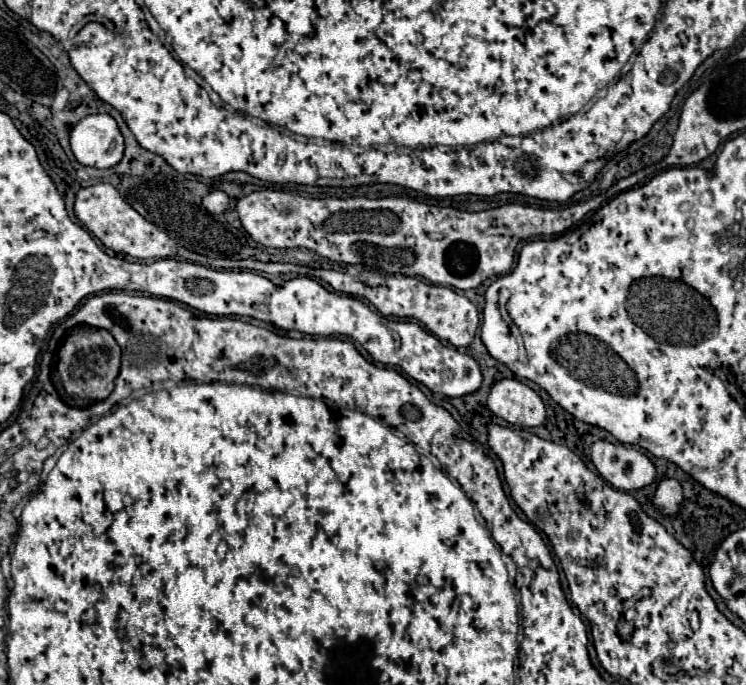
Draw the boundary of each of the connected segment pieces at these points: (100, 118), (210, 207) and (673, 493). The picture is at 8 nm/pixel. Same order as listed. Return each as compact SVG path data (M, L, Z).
M87 115L71 127L71 151L81 165L107 169L123 159L123 137L111 115Z
M211 191L209 195L203 197L203 207L209 213L223 213L227 209L227 205L229 205L229 197L223 191Z
M675 479L659 481L655 501L653 501L655 507L659 507L663 513L677 513L681 501L683 501L683 491Z

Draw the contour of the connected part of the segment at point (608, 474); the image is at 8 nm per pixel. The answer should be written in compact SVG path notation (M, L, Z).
M597 441L591 447L591 461L599 475L621 491L643 489L657 481L657 469L647 455L633 447Z

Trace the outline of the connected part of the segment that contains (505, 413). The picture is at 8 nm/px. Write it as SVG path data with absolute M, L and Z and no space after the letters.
M517 379L497 381L489 391L487 407L493 415L519 427L535 427L545 421L545 405L541 397Z

